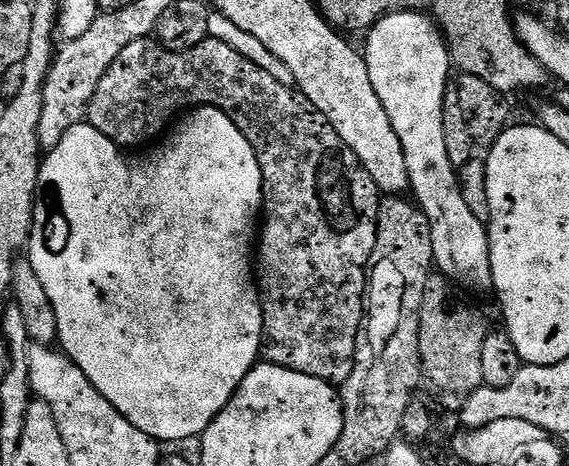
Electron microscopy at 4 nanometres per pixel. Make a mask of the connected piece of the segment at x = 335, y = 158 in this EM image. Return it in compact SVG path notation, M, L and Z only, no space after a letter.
M152 37L139 39L126 45L126 49L122 49L122 53L118 53L118 57L114 57L114 65L110 65L106 77L102 77L102 81L98 81L98 89L94 89L94 97L88 106L86 121L91 127L98 129L98 133L102 133L102 137L110 137L110 141L114 141L117 147L129 149L128 147L140 147L143 143L151 144L153 141L159 140L181 112L197 107L217 107L219 111L226 113L226 117L230 117L230 121L234 121L234 125L238 125L242 137L246 137L246 141L250 141L250 149L254 149L254 153L258 157L258 165L262 169L264 202L262 204L262 226L258 231L258 290L262 305L262 317L264 318L263 362L273 363L298 373L306 373L310 377L318 377L333 385L343 385L346 377L350 377L350 369L354 369L356 340L362 334L362 324L366 318L366 272L369 270L376 244L376 222L382 198L381 191L374 185L370 173L366 173L366 169L360 164L358 157L350 149L350 145L346 145L346 141L342 141L342 137L338 137L334 125L330 125L330 121L326 121L323 113L302 92L295 86L287 87L282 85L282 81L274 81L274 77L270 77L270 73L266 73L266 69L254 65L254 61L242 57L242 53L230 49L230 45L217 39L207 38L192 49L186 49L185 52L170 52L160 46L159 42Z

